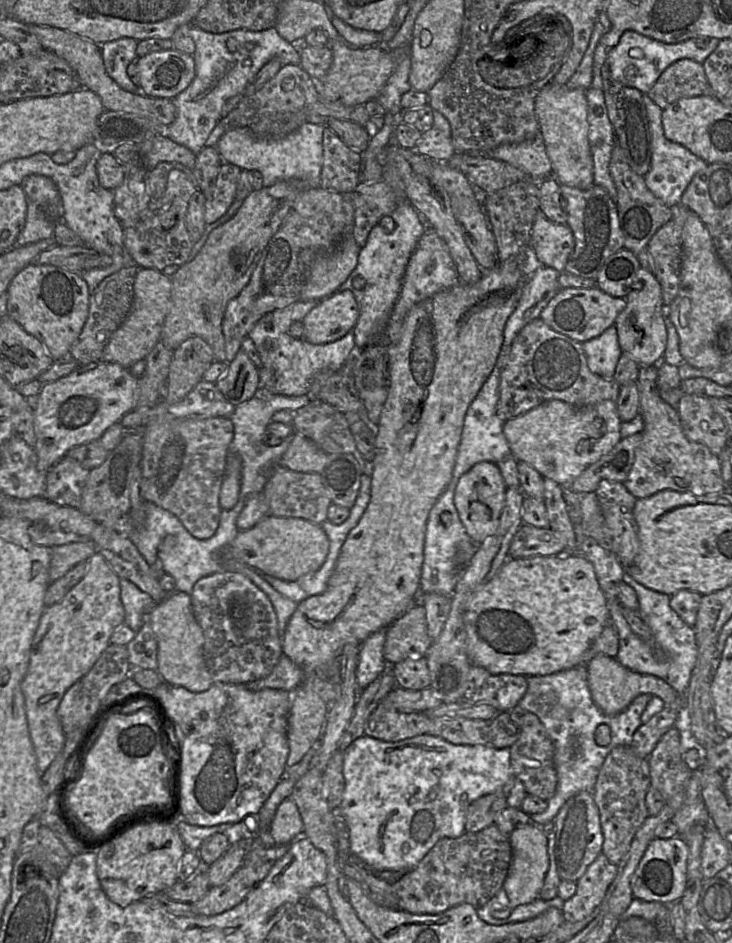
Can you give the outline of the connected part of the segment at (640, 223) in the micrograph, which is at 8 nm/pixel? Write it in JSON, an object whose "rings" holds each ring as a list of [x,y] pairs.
{"rings":[[[617,142],[612,150],[609,170],[617,191],[616,206],[624,235],[624,248],[633,252],[641,267],[653,271],[653,261],[648,252],[648,243],[656,231],[672,219],[672,209],[649,190],[644,176],[640,176],[632,170],[623,149]]]}

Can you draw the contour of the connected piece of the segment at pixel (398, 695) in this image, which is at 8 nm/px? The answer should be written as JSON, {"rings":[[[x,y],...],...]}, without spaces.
{"rings":[[[395,687],[380,702],[386,708],[393,708],[401,713],[423,712],[442,704],[439,693],[431,687],[422,690]]]}

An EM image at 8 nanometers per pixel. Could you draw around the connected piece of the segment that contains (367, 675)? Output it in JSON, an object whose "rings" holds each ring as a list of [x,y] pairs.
{"rings":[[[386,629],[378,630],[372,633],[360,645],[358,663],[355,671],[359,690],[365,689],[388,668],[383,654],[385,636]]]}

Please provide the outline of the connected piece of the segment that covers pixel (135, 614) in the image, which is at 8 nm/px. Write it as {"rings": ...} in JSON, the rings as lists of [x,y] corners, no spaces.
{"rings":[[[120,579],[120,600],[125,611],[124,624],[138,632],[145,621],[144,607],[152,597],[129,580]]]}

